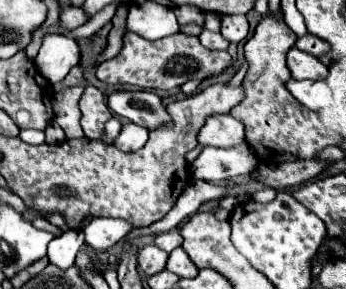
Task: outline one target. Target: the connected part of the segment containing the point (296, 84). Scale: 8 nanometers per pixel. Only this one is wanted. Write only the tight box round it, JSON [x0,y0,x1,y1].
[287,81,329,111]

